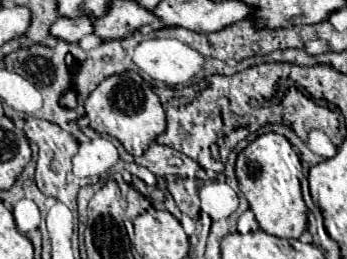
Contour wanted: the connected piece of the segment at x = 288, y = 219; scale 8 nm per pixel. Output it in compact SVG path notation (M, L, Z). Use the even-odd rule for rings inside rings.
M263 133L237 155L239 189L249 201L259 227L275 237L295 237L307 229L307 207L301 197L301 161L291 143L279 133Z

